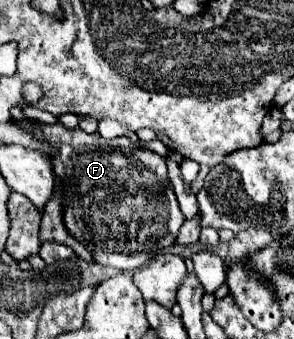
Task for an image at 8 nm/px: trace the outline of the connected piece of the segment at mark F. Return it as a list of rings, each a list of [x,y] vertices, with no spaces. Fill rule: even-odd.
[[[19,124],[25,130],[31,130],[37,138],[49,140],[53,144],[53,150],[57,154],[53,156],[53,170],[57,178],[65,184],[65,226],[69,232],[81,240],[87,250],[91,252],[93,260],[103,264],[103,266],[115,266],[119,270],[131,270],[131,268],[141,268],[147,264],[147,260],[153,256],[153,252],[167,248],[175,242],[175,236],[185,222],[185,216],[177,204],[173,186],[167,176],[167,162],[163,156],[143,150],[131,144],[129,138],[115,138],[115,140],[105,140],[99,132],[97,134],[87,134],[81,128],[67,130],[57,124]],[[59,128],[61,132],[67,134],[71,142],[59,142],[57,136],[53,136],[53,130]]]

